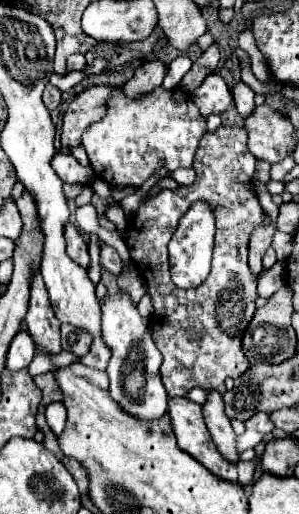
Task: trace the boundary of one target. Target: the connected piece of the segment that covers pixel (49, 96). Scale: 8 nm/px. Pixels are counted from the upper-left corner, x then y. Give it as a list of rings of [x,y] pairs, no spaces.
[[[49,86],[49,88],[45,88],[43,102],[45,102],[45,106],[47,106],[49,110],[57,108],[57,106],[59,106],[59,102],[61,102],[61,90],[57,90],[55,86]]]

